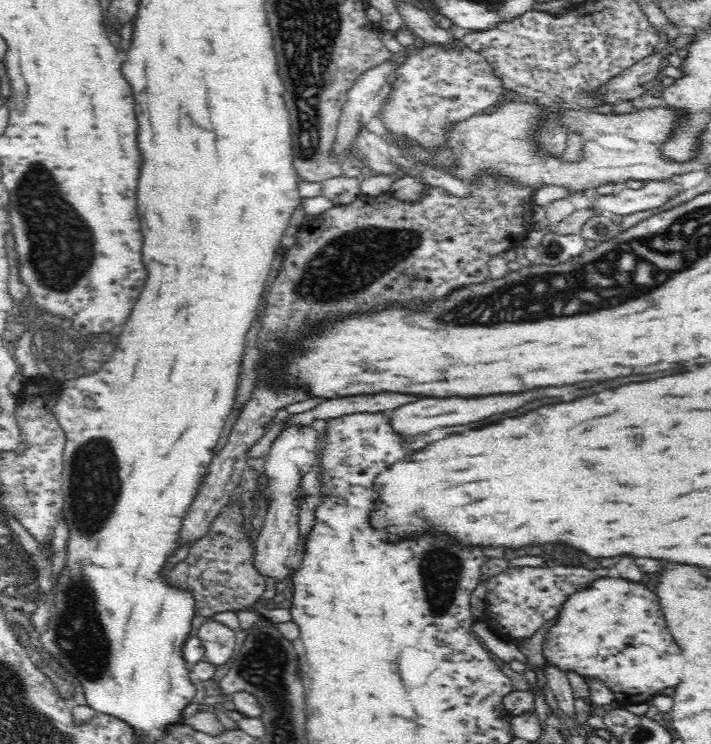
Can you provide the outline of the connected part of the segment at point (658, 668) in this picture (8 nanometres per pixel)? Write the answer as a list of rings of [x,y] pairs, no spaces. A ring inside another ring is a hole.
[[[598,578],[588,588],[568,594],[568,598],[562,600],[562,606],[558,606],[554,618],[550,619],[554,624],[546,628],[540,646],[546,659],[545,665],[552,665],[563,673],[576,672],[584,680],[604,685],[622,706],[638,701],[649,702],[654,696],[676,686],[683,678],[685,660],[668,630],[658,598],[640,584],[620,578]]]

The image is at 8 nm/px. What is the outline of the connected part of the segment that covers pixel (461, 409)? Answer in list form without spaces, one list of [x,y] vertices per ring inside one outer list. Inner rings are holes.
[[[494,394],[494,396],[480,396],[480,398],[418,398],[414,402],[402,404],[394,410],[386,410],[384,416],[388,424],[398,434],[418,434],[428,432],[436,426],[452,426],[452,424],[470,424],[478,420],[486,420],[494,414],[502,414],[506,410],[514,410],[524,402],[536,400],[538,396],[530,394]]]

